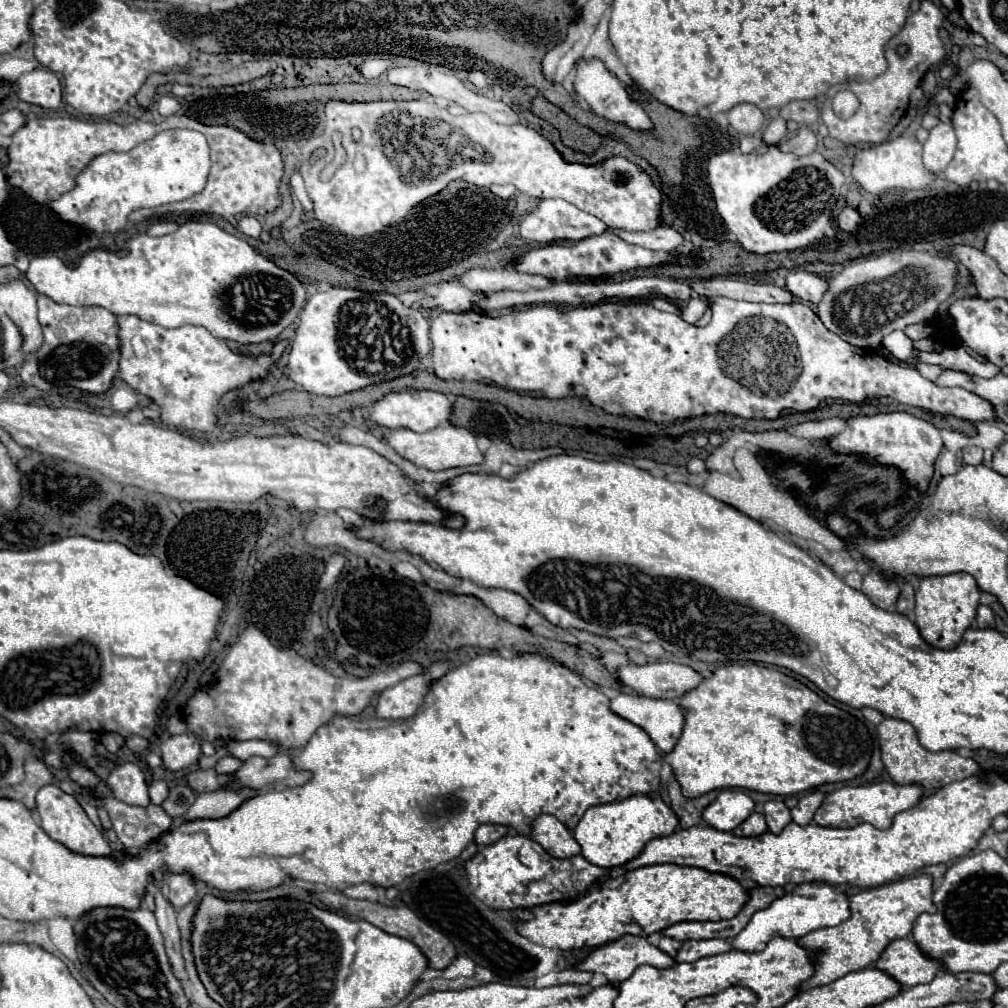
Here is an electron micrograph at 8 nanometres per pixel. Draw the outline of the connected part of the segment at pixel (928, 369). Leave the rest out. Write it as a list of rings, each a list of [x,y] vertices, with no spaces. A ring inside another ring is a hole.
[[[918,363],[916,369],[920,371],[922,377],[926,377],[930,381],[936,381],[936,377],[942,373],[942,367],[938,367],[938,365],[926,365],[926,363]]]

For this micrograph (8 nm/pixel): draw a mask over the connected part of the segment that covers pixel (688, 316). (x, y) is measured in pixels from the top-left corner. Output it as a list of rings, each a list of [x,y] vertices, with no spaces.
[[[690,299],[688,303],[682,305],[680,317],[686,319],[686,323],[696,323],[706,311],[706,303],[702,299]]]

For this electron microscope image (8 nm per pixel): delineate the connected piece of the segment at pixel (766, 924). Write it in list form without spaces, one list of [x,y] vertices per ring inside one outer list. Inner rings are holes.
[[[822,881],[802,883],[802,885],[792,887],[784,897],[776,899],[768,909],[756,911],[750,923],[730,943],[738,951],[762,951],[766,943],[776,935],[800,939],[802,935],[808,935],[810,931],[834,927],[846,919],[850,919],[850,899],[842,891]]]

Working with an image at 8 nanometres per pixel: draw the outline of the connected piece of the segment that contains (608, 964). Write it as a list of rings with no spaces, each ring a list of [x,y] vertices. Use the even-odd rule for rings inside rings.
[[[624,935],[612,943],[606,943],[598,949],[594,949],[580,965],[582,971],[592,973],[604,973],[610,983],[622,983],[626,981],[636,967],[640,965],[652,965],[658,969],[668,969],[676,961],[666,955],[656,945],[650,945],[648,939],[638,935]]]

